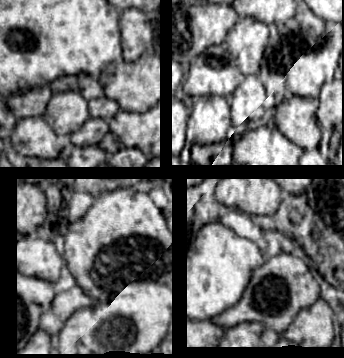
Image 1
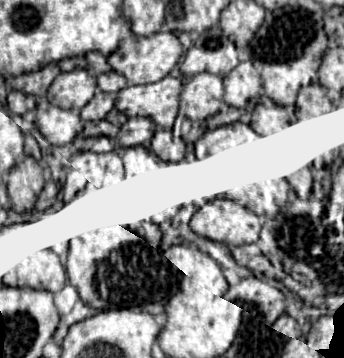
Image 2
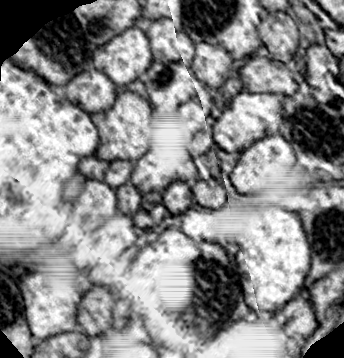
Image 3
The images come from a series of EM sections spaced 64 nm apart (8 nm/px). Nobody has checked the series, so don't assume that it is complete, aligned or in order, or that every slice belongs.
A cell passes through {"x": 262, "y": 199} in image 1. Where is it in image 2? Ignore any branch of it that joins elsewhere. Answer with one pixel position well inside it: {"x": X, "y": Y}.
{"x": 228, "y": 221}

